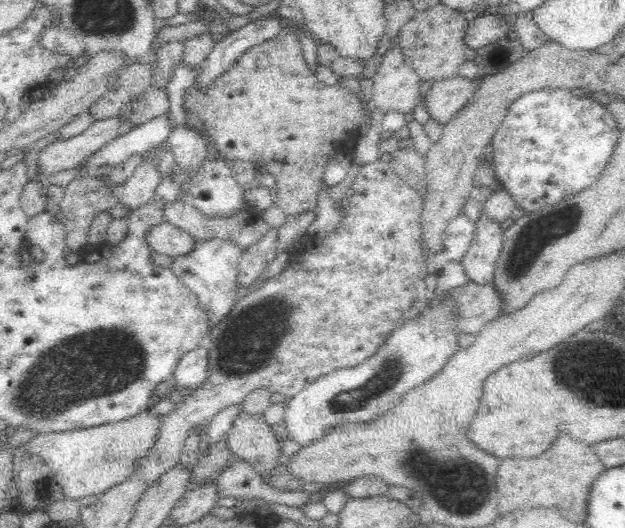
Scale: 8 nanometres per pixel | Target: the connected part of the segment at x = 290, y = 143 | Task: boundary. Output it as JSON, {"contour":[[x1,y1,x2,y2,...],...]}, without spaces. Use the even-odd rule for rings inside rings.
{"contour":[[284,28,274,39,248,48,238,56,232,68,220,74,208,88,193,85,187,89,182,106,202,121,206,127,204,134,220,154,238,162,251,162,261,172,274,177,276,194,273,205,286,216,317,205,317,194,324,186,325,164,335,152,352,154,354,146,361,142,358,126,369,128,372,120,371,115,366,115,368,110,362,109,362,105,368,105,364,95,357,97,339,82,324,85,317,79,316,73,308,74,307,69,298,36],[312,80,313,87,306,90]]}

